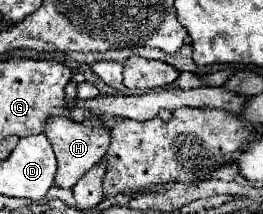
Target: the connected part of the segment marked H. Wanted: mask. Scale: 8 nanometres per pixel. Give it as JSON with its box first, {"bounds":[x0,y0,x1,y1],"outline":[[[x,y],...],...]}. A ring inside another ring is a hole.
{"bounds":[45,116,111,188],"outline":[[[61,116],[51,118],[47,122],[45,136],[49,138],[49,142],[53,146],[53,152],[57,156],[57,162],[59,162],[55,184],[61,186],[61,188],[73,188],[77,184],[77,180],[105,156],[105,152],[111,144],[111,134],[109,134],[109,128],[105,124],[85,126],[85,124],[77,124],[73,120],[61,118]]]}

